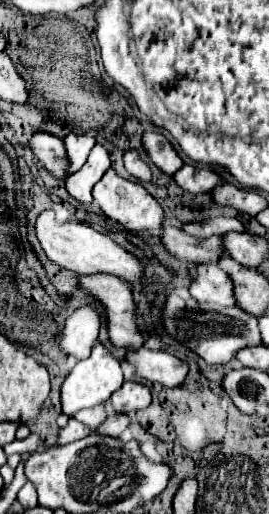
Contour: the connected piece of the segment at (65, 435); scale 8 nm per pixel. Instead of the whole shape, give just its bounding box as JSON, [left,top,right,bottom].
[57,420,91,444]

